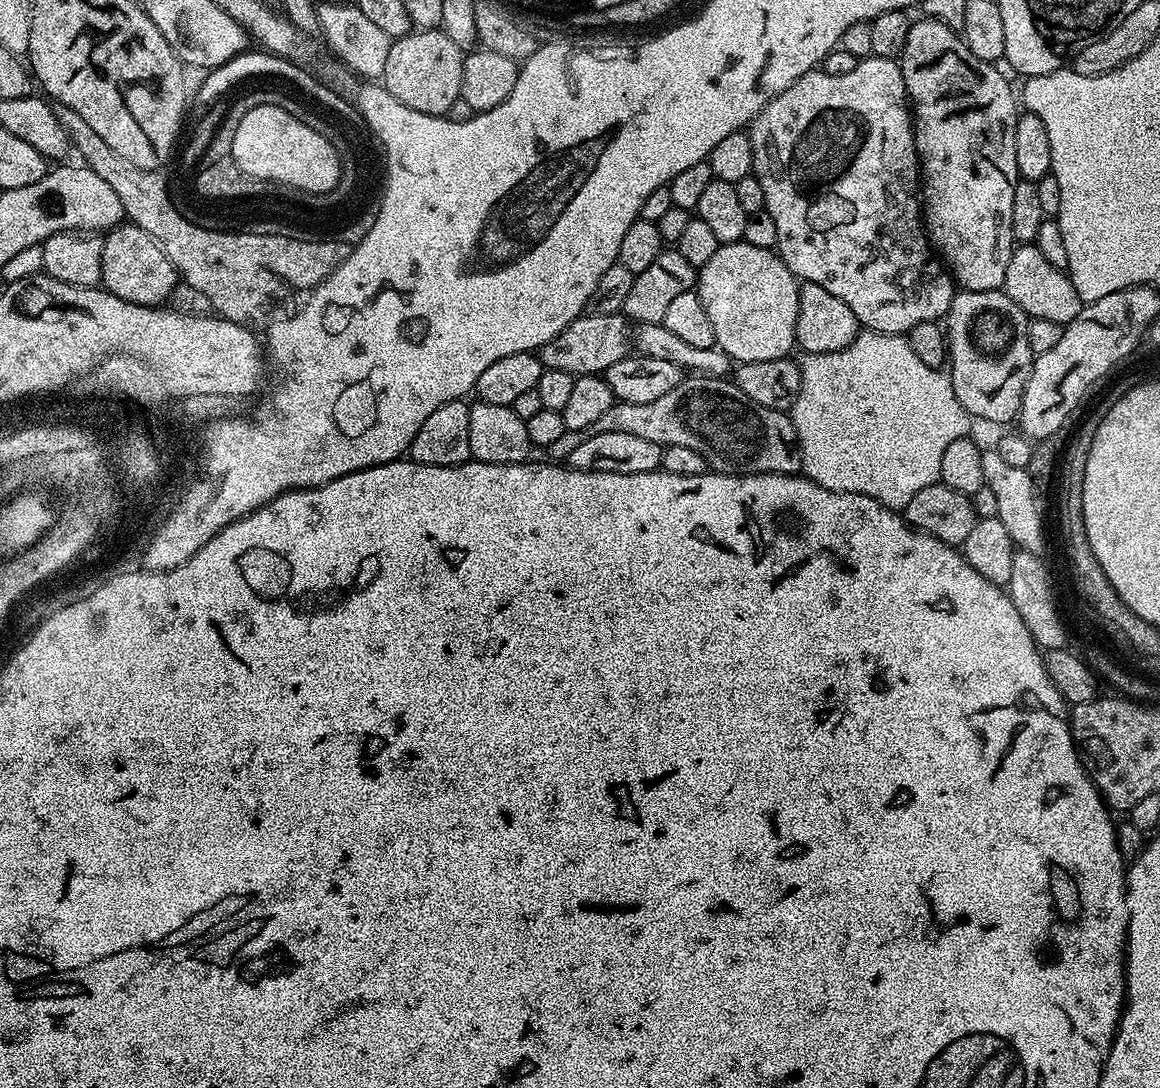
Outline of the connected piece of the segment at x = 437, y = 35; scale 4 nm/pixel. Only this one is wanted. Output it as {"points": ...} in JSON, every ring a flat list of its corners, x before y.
{"points":[[413,30,407,36,393,39,387,55,382,86,402,106,431,116,446,116,454,100,460,98,465,53,443,30]]}

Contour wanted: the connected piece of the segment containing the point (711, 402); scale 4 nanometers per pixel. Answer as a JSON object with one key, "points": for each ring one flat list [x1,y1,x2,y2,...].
{"points":[[689,375,681,379,680,384,670,390,670,394,662,394,662,398,654,398,654,402,614,402,591,429,592,432,610,430,619,430,621,434,638,434,661,446,690,446,690,450,698,450,698,454,704,456,711,471,725,472,727,476,749,476,763,472,781,472,791,476,802,468,800,443,791,415,758,406,758,402,746,398,746,394,742,394,742,390,738,390,731,379,719,376]]}

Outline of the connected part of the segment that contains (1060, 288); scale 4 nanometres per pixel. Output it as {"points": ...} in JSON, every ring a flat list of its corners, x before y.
{"points":[[1035,244,1013,247,1010,266,1006,266,1006,278,1002,290,1029,318,1034,320,1047,318,1050,322,1066,325,1074,318,1078,318,1082,307,1078,290,1074,290,1067,271,1058,266,1050,266,1048,259,1042,255,1042,250,1038,250]]}

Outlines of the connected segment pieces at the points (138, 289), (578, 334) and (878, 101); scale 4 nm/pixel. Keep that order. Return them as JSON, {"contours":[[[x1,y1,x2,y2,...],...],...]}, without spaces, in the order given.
{"contours":[[[124,222,111,229,103,237,103,241,100,279,110,294,131,304,141,304,150,308,163,305,176,291,178,287,176,267,158,246,158,242,154,242,154,238,146,234,146,230,131,222]],[[614,313,581,314,562,334,539,348,540,363,550,370,566,370,571,376,599,376,630,352,630,324]],[[871,55,857,62,850,74,830,74,823,70,808,72,772,99,752,119,747,133,750,146,754,150,752,170,758,182,762,182,762,191,766,193,764,207,770,218,774,218,774,226,778,230,776,248,797,281,822,286,822,290,834,294,834,298,842,298,842,302,846,302,850,310,854,310,854,318,858,318,860,325,869,332,907,334,922,322,939,321,947,317,954,295,954,281,947,267,938,259,926,235,922,219,922,169,920,157,916,154,914,116,910,111,908,91,904,88,904,79,896,60]]]}

